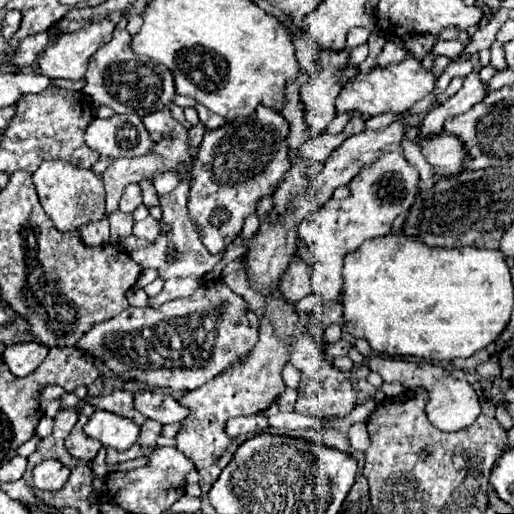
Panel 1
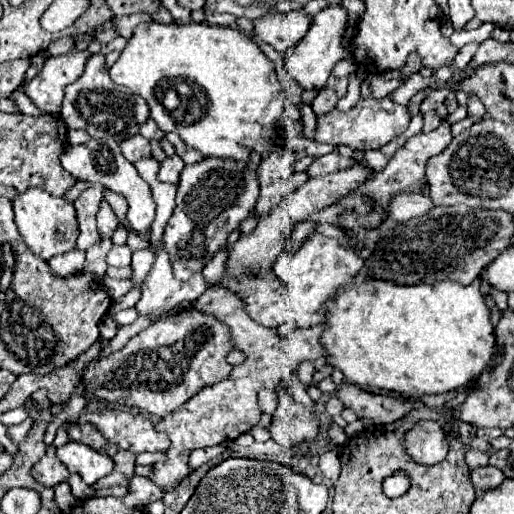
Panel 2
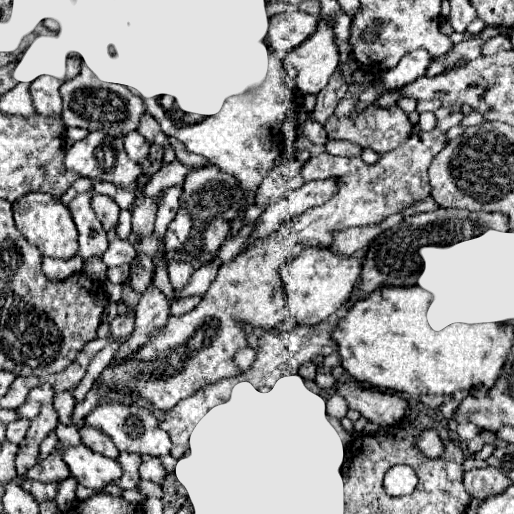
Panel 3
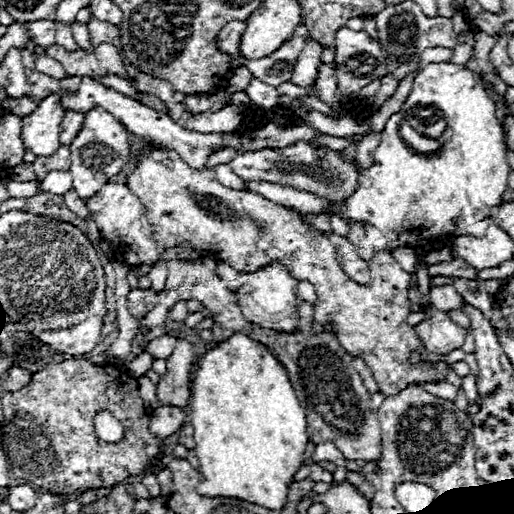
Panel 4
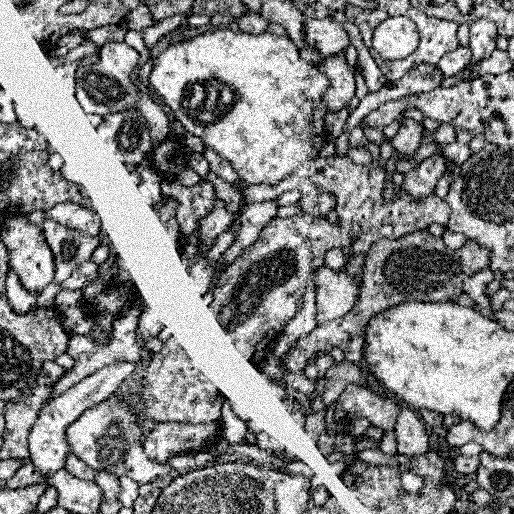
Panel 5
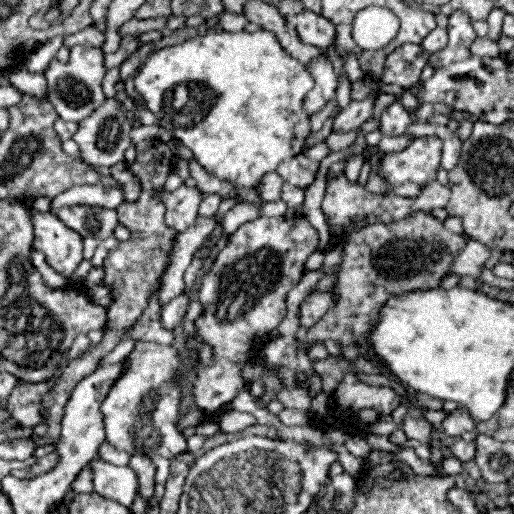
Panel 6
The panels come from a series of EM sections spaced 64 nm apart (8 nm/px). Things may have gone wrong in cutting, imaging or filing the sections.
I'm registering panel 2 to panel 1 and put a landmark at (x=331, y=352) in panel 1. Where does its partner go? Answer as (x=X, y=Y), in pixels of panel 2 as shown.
(x=302, y=385)

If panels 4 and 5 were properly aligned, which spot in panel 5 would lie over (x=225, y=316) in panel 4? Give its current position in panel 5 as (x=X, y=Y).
(x=334, y=340)

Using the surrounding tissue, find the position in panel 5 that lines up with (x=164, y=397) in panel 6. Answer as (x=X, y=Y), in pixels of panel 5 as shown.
(x=136, y=419)

